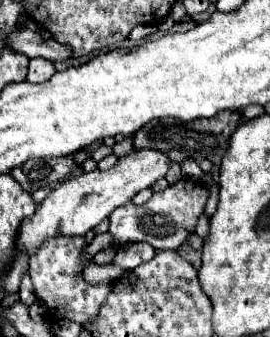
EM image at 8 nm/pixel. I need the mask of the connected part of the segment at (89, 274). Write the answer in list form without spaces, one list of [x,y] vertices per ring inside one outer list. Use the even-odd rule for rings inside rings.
[[[91,264],[84,269],[84,277],[91,284],[96,284],[107,279],[119,279],[125,269],[117,269],[111,265]]]

